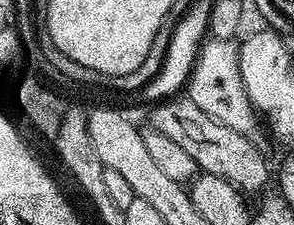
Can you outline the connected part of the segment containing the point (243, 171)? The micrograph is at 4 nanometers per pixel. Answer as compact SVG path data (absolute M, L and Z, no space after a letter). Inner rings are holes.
M179 95L174 99L162 100L154 106L151 113L150 128L157 130L173 143L178 143L189 155L193 155L196 166L201 167L202 172L212 173L239 188L244 195L251 193L262 194L267 180L272 180L273 169L267 166L263 153L258 149L256 142L245 134L239 134L231 127L211 118L201 111L187 95Z

